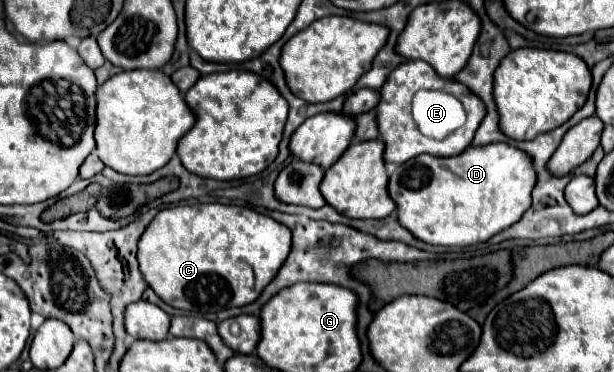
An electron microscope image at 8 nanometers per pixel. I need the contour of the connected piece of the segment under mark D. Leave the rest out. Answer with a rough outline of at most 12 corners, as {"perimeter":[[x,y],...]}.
{"perimeter":[[470,145],[390,175],[400,223],[464,247],[514,225],[538,181],[528,153]]}

